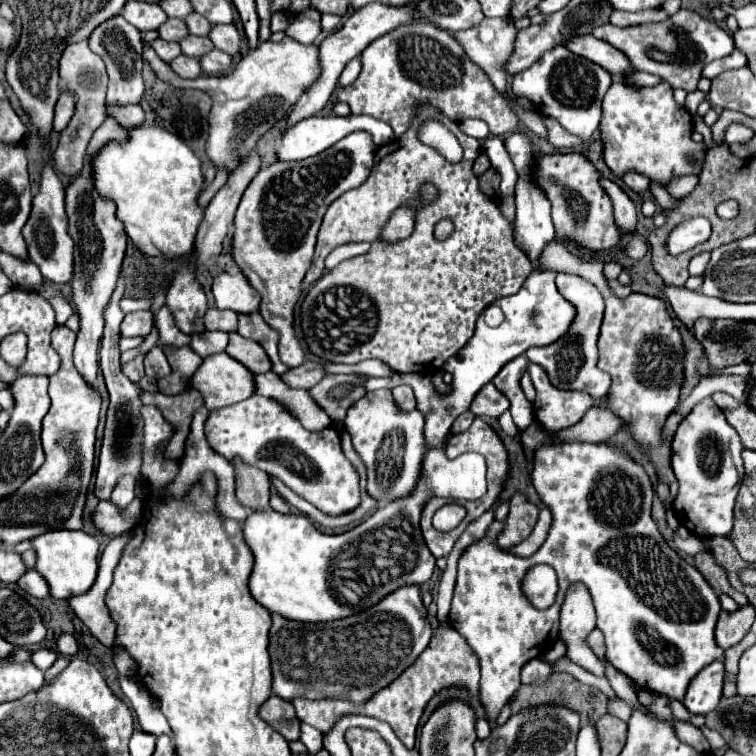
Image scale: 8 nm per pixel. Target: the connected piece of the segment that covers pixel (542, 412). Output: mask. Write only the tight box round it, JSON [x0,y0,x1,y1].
[527,362,609,434]

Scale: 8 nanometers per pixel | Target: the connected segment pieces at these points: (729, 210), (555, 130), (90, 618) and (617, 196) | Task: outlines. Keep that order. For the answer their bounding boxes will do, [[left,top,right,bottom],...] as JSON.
[[717,200,739,220],[543,118,581,146],[67,534,129,648],[601,178,637,234]]

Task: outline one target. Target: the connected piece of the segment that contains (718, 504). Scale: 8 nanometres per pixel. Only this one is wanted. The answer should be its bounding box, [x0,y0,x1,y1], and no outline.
[671,398,743,538]

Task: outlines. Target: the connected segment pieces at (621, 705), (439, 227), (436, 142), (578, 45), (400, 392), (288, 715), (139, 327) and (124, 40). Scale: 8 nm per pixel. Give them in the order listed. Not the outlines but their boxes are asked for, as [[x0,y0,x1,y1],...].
[[607,696,631,722],[434,218,453,240],[419,122,463,162],[563,34,633,78],[393,384,415,410],[259,696,301,740],[121,310,152,337],[89,16,145,106]]

